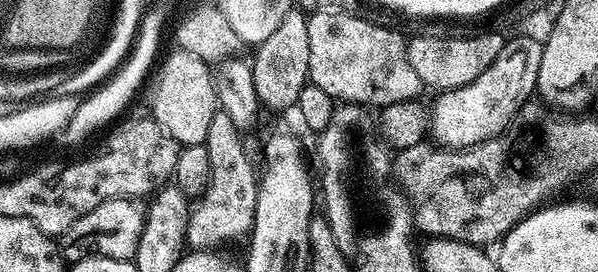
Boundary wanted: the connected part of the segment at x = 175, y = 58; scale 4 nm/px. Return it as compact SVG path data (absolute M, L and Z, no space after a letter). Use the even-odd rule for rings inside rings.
M173 51L167 54L166 61L164 56L153 73L149 115L180 146L205 144L208 126L212 126L212 118L220 111L211 67L196 54Z

